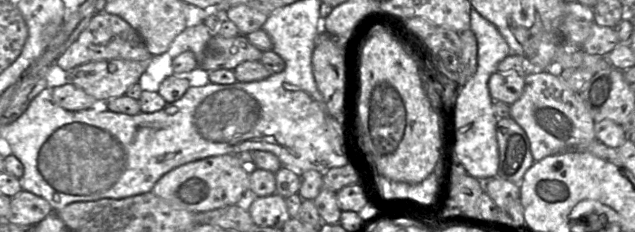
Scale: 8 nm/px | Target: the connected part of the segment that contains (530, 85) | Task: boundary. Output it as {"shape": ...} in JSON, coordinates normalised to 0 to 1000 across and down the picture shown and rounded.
{"shape":[[[869,297],[854,310],[833,306],[827,323],[825,392],[820,418],[803,453],[803,504],[828,569],[843,694],[902,642],[913,621],[929,621],[939,599],[937,522],[912,401],[893,375],[879,310]]]}

